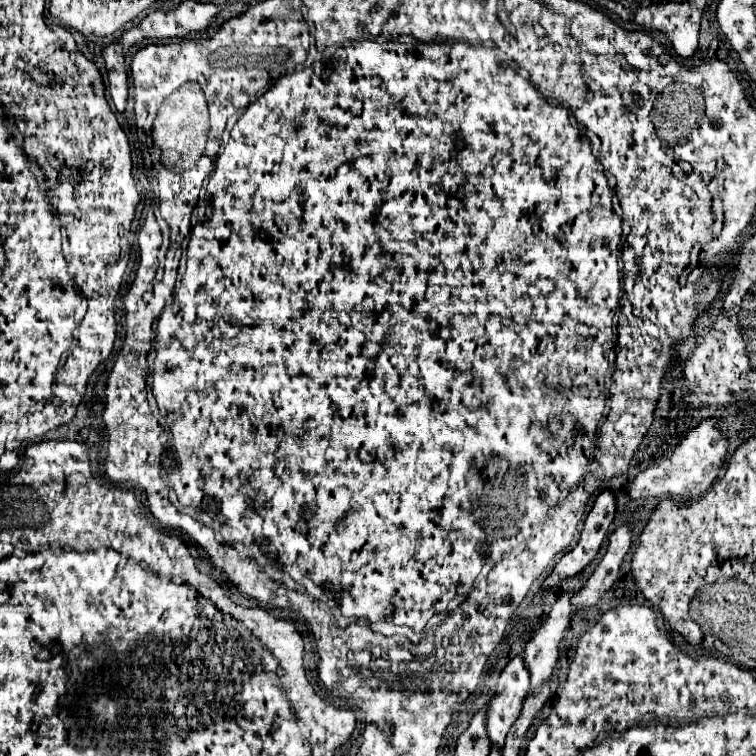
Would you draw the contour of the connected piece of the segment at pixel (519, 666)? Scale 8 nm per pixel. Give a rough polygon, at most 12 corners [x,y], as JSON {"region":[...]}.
{"region":[[522,654],[498,678],[488,710],[488,736],[494,746],[520,714],[530,690]]}

